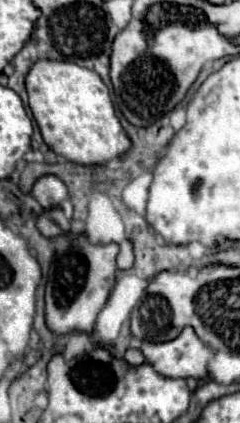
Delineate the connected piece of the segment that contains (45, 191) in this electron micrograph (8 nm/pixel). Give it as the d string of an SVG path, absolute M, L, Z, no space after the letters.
M43 176L35 182L33 186L33 198L45 208L51 210L55 206L59 206L63 200L69 198L69 190L67 186L57 178L57 176Z

